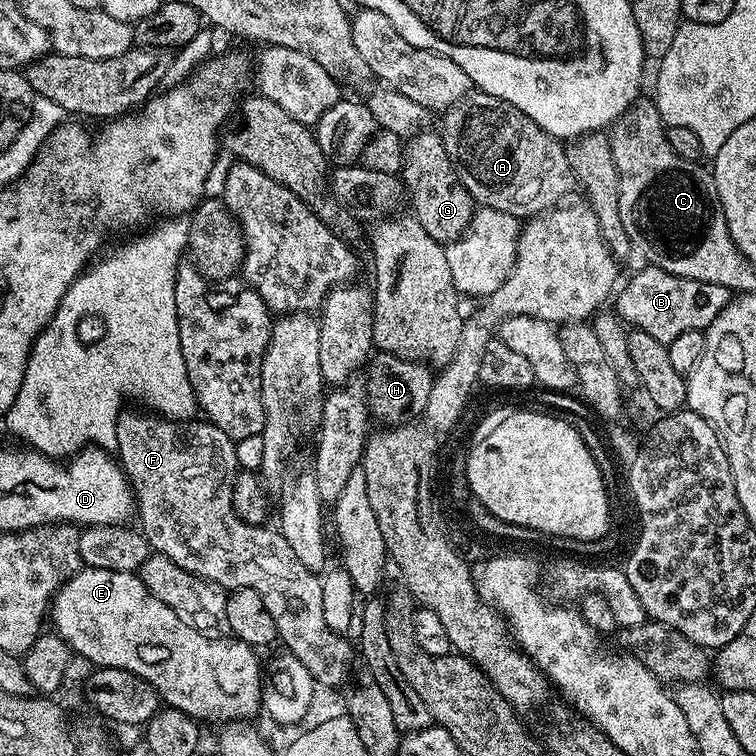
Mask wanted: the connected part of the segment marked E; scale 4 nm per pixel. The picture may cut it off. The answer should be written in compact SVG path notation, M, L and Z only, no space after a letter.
M81 567L80 571L75 572L74 575L69 578L67 582L65 582L62 587L56 592L55 598L52 600L52 607L50 609L50 624L51 627L54 629L57 636L60 637L61 640L64 641L65 644L68 645L69 648L72 649L75 655L81 656L84 659L88 659L91 664L93 664L96 668L121 668L122 670L130 670L130 674L138 674L138 678L142 678L146 682L150 682L150 686L154 686L154 690L157 694L160 695L161 701L169 708L177 708L178 710L182 710L182 714L186 714L189 716L191 720L195 720L197 722L205 722L204 720L209 720L210 723L223 726L229 722L248 722L251 721L253 718L252 715L255 712L259 713L261 711L262 705L260 703L260 690L262 687L262 660L260 664L260 660L258 657L257 649L250 647L246 642L242 642L241 640L237 640L235 638L227 638L228 640L212 640L216 639L213 638L211 635L205 634L203 632L199 632L196 628L192 628L186 622L182 622L178 618L178 614L174 614L174 610L170 610L170 606L166 606L166 602L162 602L158 598L154 598L154 594L150 594L150 590L147 586L145 586L143 579L136 572L118 572L116 570L106 570L106 569L96 569L96 568L89 568L89 567Z

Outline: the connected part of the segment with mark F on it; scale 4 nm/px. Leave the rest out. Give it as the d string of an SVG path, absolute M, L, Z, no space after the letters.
M139 410L140 412L128 411L121 411L120 417L116 419L116 446L114 452L118 457L120 467L123 468L125 476L128 477L128 482L132 486L134 508L138 513L138 520L140 516L138 528L147 540L149 549L153 553L170 558L170 562L182 566L182 570L186 570L195 576L201 576L203 580L209 580L209 582L218 585L222 589L249 588L254 590L254 594L258 594L258 598L262 598L266 610L270 610L270 618L274 618L279 643L281 645L284 643L283 647L291 652L294 658L298 658L298 662L302 662L302 666L306 666L306 670L310 670L310 674L317 685L324 687L325 684L326 687L332 688L335 684L342 683L348 676L348 663L351 662L352 656L354 660L354 648L353 645L351 648L347 644L347 639L343 635L332 632L326 624L322 608L321 577L298 562L297 555L293 553L289 543L286 542L275 527L271 526L271 528L268 528L269 526L261 526L259 524L247 524L242 522L242 518L238 518L238 514L234 514L232 509L232 491L234 490L234 478L238 471L236 461L237 441L232 440L224 431L218 430L218 426L209 424L207 419L204 418L193 418L187 422L181 422L178 420L166 420L159 414L149 414L144 410Z

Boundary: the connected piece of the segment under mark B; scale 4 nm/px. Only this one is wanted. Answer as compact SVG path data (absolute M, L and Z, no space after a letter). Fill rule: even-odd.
M644 266L628 280L624 289L619 289L615 297L614 311L625 325L633 329L651 334L658 342L669 344L678 338L678 334L686 334L686 330L704 332L722 314L728 305L730 293L726 286L718 286L714 282L698 282L694 278L678 278L678 274L670 274L661 268Z

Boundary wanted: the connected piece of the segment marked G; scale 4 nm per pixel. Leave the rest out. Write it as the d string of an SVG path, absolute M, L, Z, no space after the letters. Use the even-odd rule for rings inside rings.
M421 130L404 144L404 163L402 165L402 183L406 189L407 199L412 199L411 215L442 245L449 245L467 230L472 221L474 201L472 195L462 186L450 158L446 154L446 146L442 142L439 131Z

